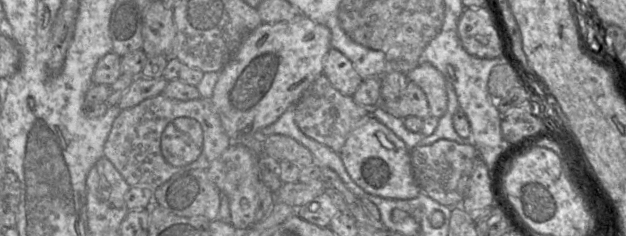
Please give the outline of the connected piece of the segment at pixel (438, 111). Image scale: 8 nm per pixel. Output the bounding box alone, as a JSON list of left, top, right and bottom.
[408,62,448,118]

